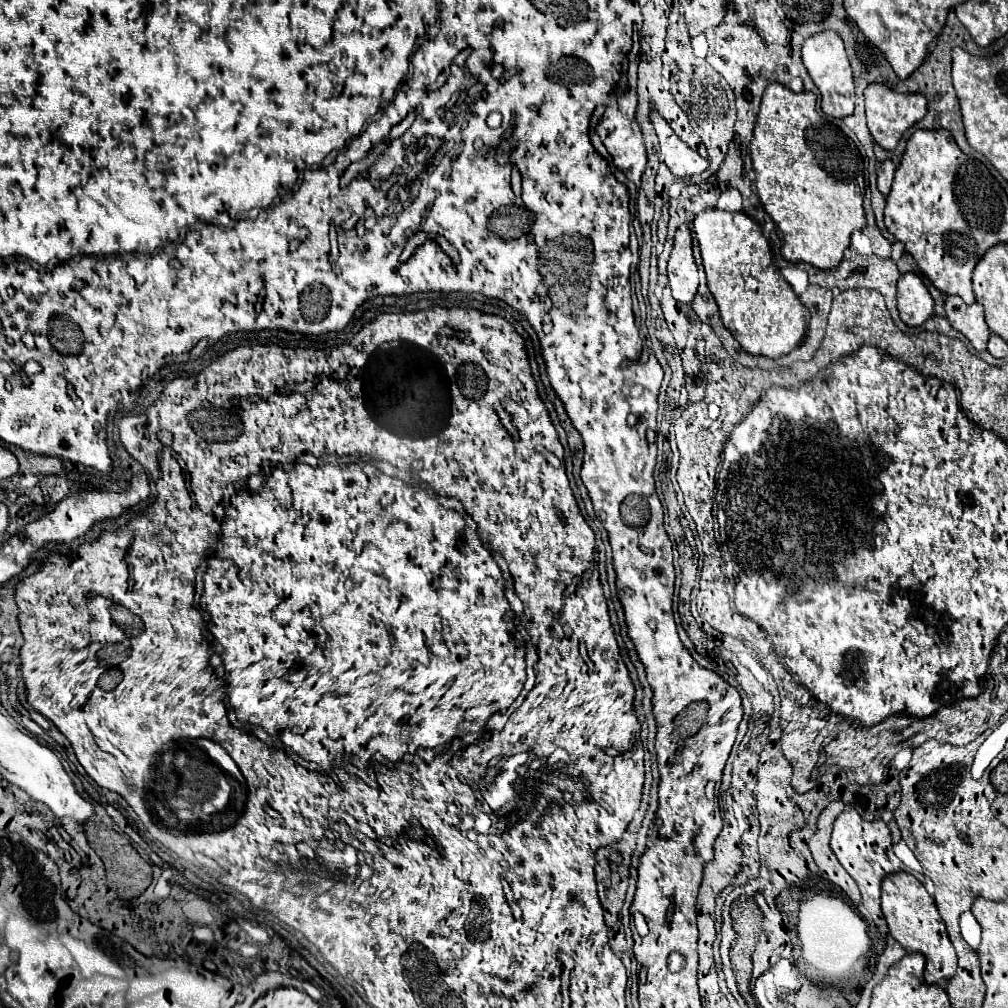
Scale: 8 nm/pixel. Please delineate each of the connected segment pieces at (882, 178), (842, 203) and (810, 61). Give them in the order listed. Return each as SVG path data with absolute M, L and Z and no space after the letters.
M885 159L885 161L879 163L879 167L877 167L877 187L879 187L879 191L881 191L885 197L889 195L895 169L897 169L897 165L895 165L891 159Z
M771 83L771 87L765 89L757 115L755 135L751 141L751 159L755 169L757 195L763 203L763 209L771 215L777 229L783 233L783 257L787 261L805 261L813 267L819 267L821 271L837 267L849 249L851 233L867 225L863 209L863 157L855 141L835 123L825 121L825 117L817 113L817 99L813 93L793 93L785 85Z
M821 31L805 39L803 43L803 65L807 67L813 83L821 91L821 109L823 113L843 119L853 113L855 107L855 85L853 85L853 71L845 55L845 47L841 37L835 31Z

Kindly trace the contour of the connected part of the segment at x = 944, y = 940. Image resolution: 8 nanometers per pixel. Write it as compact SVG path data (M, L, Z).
M893 873L883 879L881 885L881 911L885 915L889 933L909 951L923 953L927 959L925 965L925 981L927 983L943 983L955 975L957 955L949 941L945 923L937 913L937 905L933 897L927 893L923 883L919 883L911 873Z

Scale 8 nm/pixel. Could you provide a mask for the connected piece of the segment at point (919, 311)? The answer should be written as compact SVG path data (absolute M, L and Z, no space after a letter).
M905 273L897 283L897 309L903 323L925 323L933 315L933 297L915 273Z

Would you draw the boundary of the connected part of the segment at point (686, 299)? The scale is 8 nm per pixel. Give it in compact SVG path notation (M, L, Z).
M675 251L669 259L667 271L669 271L669 285L673 289L673 297L679 303L691 303L699 285L699 275L693 255L689 251Z

